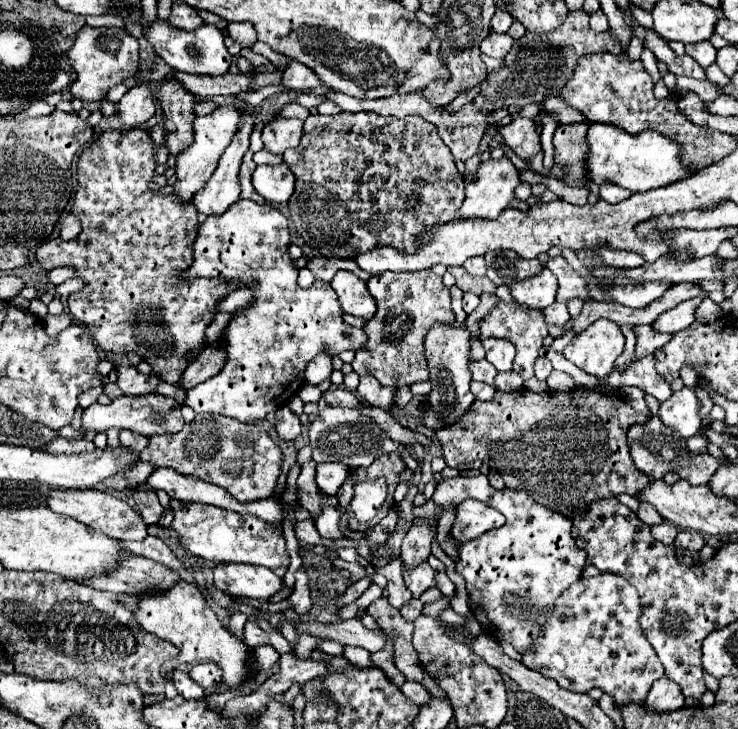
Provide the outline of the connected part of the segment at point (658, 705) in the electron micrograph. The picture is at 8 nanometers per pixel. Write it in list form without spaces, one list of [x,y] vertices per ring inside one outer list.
[[[660,678],[652,684],[646,700],[644,700],[644,710],[646,712],[674,712],[678,708],[682,708],[682,692],[680,686],[676,686],[672,680],[668,678]]]

